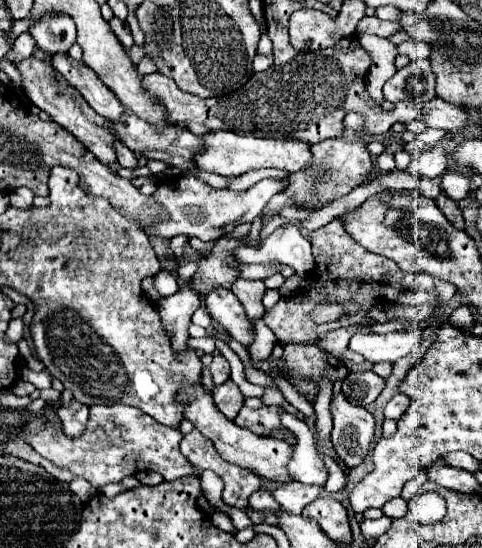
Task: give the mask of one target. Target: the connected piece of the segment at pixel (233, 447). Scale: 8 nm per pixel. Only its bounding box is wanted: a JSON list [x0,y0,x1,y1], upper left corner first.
[178,385,294,483]

